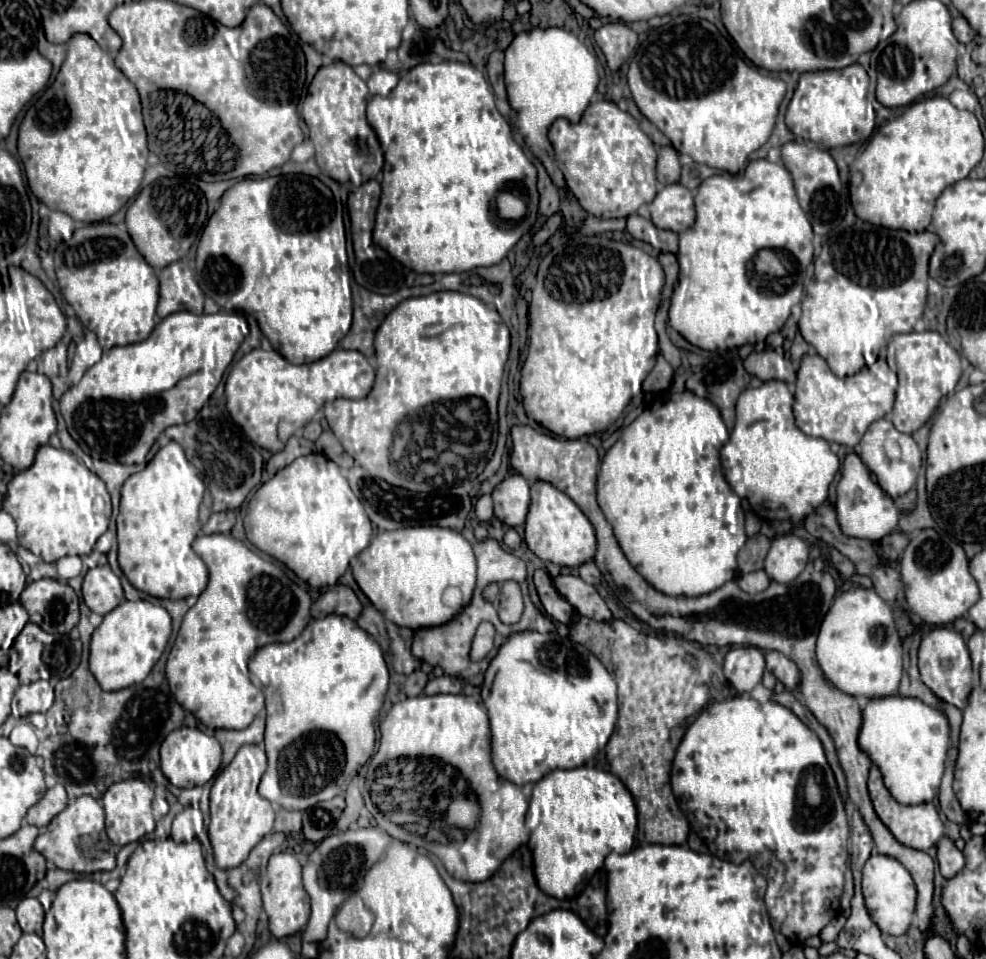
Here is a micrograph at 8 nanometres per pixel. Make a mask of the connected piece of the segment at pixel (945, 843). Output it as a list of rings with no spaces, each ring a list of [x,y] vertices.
[[[945,836],[937,842],[937,862],[939,862],[939,870],[941,870],[943,878],[951,878],[953,874],[957,874],[961,870],[961,866],[965,866],[963,852],[959,852],[955,848],[953,840],[949,840]]]

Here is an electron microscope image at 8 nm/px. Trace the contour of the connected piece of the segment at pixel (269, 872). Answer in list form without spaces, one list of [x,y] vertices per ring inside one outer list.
[[[279,852],[269,858],[266,872],[260,882],[262,904],[265,913],[269,916],[269,930],[273,936],[283,938],[299,932],[309,920],[309,896],[301,884],[301,864],[289,852]]]

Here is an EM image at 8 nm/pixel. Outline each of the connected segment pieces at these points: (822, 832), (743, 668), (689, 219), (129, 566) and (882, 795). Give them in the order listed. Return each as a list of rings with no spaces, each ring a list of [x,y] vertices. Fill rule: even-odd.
[[[749,696],[709,704],[687,728],[677,748],[671,784],[681,812],[713,856],[737,864],[759,858],[759,870],[767,880],[765,904],[773,930],[779,930],[793,942],[801,942],[817,936],[839,914],[849,824],[821,740],[789,708],[777,702],[761,704]],[[811,782],[821,788],[821,804],[813,800],[815,790],[811,790]]]
[[[753,646],[731,648],[725,656],[723,666],[725,678],[737,692],[751,692],[761,682],[763,670],[765,670],[765,658],[759,648]]]
[[[681,184],[665,186],[649,204],[651,220],[657,228],[683,232],[695,222],[693,194]]]
[[[177,442],[163,446],[141,472],[125,480],[117,516],[119,566],[137,590],[171,600],[199,596],[205,590],[207,566],[193,554],[191,544],[211,516],[211,500],[203,479]]]
[[[873,764],[871,772],[869,772],[869,796],[873,802],[873,808],[877,812],[877,816],[881,818],[881,822],[891,830],[891,834],[905,846],[915,848],[915,850],[929,850],[931,846],[935,846],[935,842],[943,836],[943,824],[939,820],[937,808],[927,802],[927,804],[917,804],[917,806],[903,806],[899,804],[889,790],[885,788],[883,780],[881,780],[881,772],[879,768]]]

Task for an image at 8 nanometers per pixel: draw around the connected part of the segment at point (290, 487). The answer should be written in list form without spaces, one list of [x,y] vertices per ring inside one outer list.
[[[323,454],[301,456],[279,470],[255,492],[247,505],[247,516],[244,519],[247,540],[317,588],[335,586],[351,558],[369,546],[373,534],[371,520],[349,488],[347,478]]]

